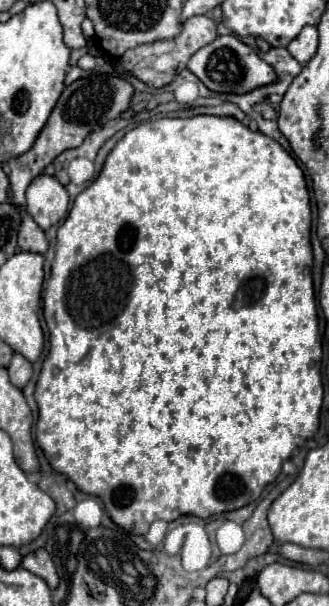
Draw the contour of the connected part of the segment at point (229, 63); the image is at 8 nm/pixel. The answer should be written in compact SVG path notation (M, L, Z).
M236 35L216 37L212 43L202 47L188 61L188 69L210 89L216 93L248 93L256 87L268 85L276 81L274 69L248 45L244 45Z

